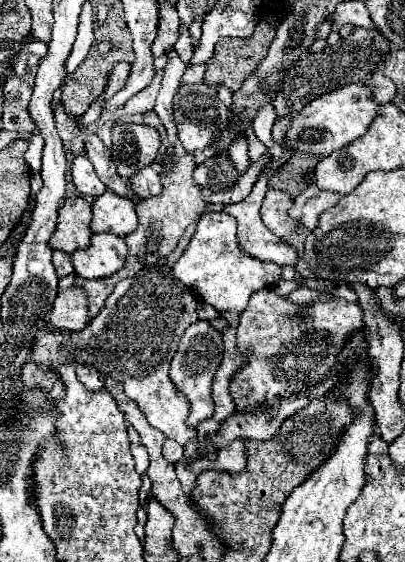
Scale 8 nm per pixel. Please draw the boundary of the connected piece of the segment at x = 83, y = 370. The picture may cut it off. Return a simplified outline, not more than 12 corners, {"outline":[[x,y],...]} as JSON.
{"outline":[[74,363],[78,379],[86,389],[104,387],[104,377],[90,365]]}

